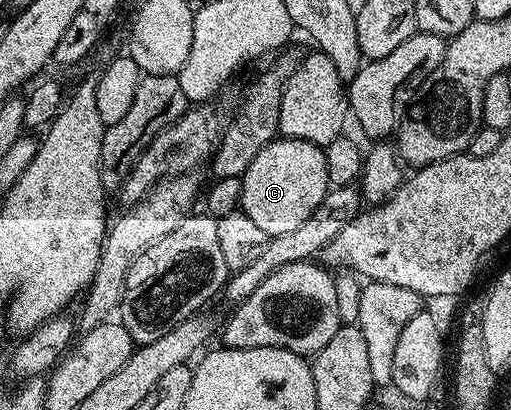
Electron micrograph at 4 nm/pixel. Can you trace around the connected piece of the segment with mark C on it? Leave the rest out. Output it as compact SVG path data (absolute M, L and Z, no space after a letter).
M278 137L272 139L263 149L259 149L259 157L247 165L245 174L241 176L243 193L241 194L240 210L245 212L263 233L270 237L279 233L291 233L291 229L299 229L315 209L319 209L319 201L331 190L331 184L327 177L327 161L325 152L318 144L308 143L302 139L286 139Z

